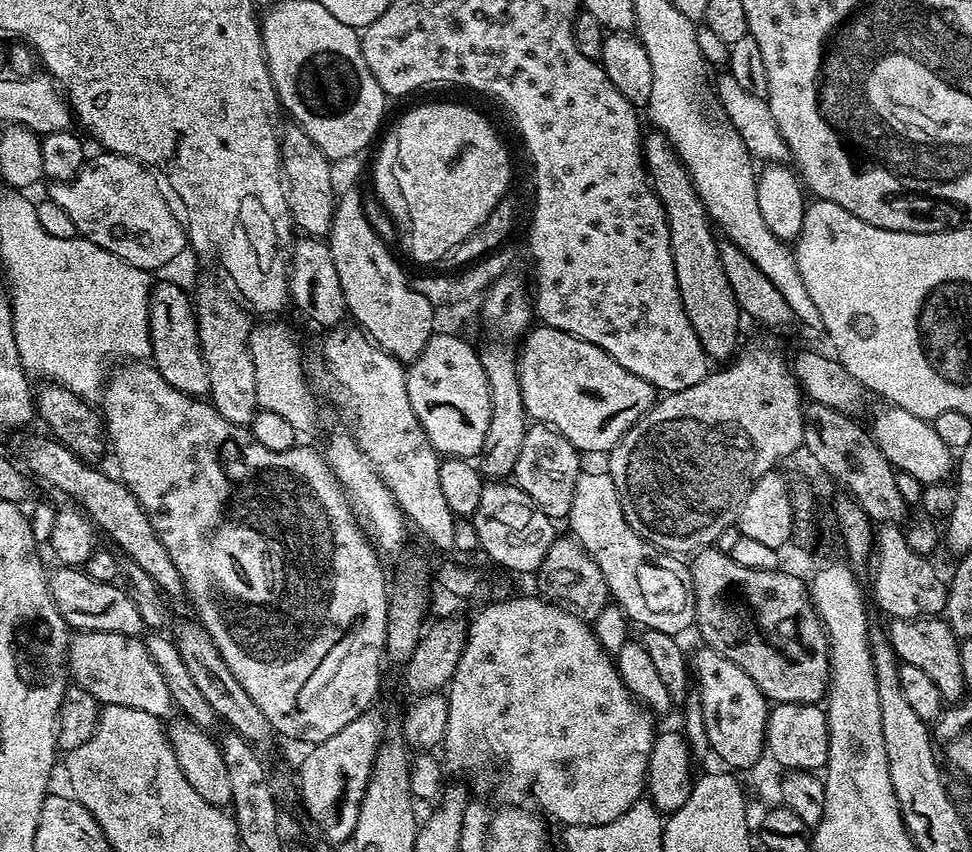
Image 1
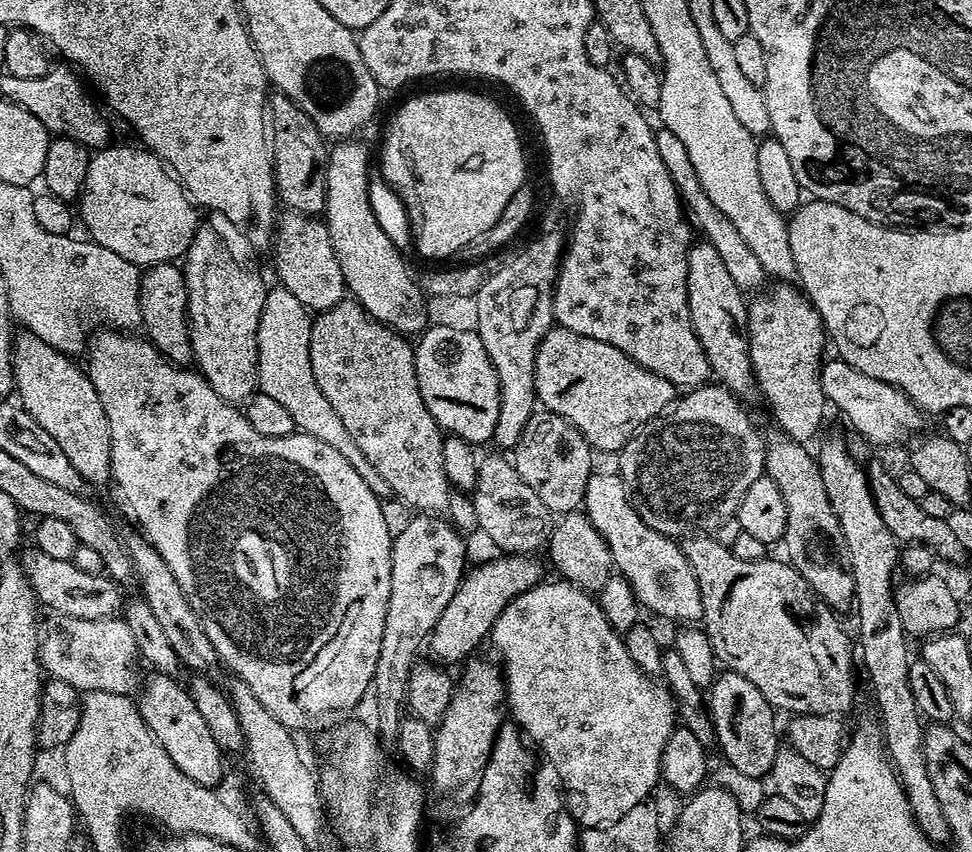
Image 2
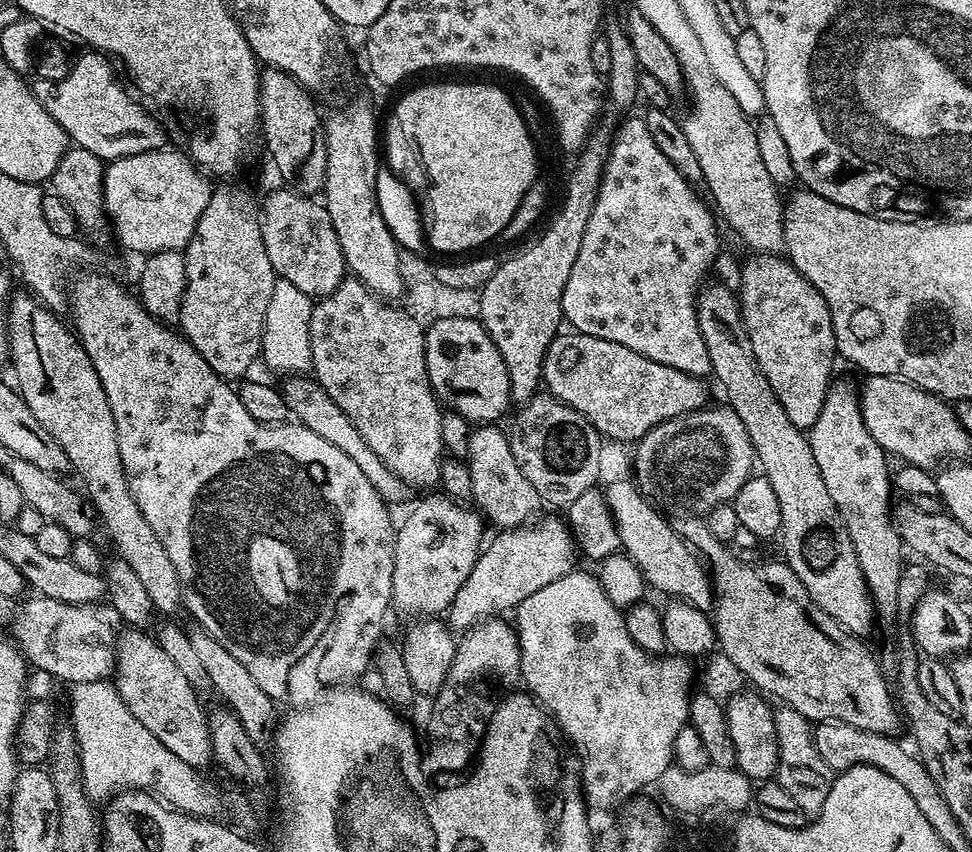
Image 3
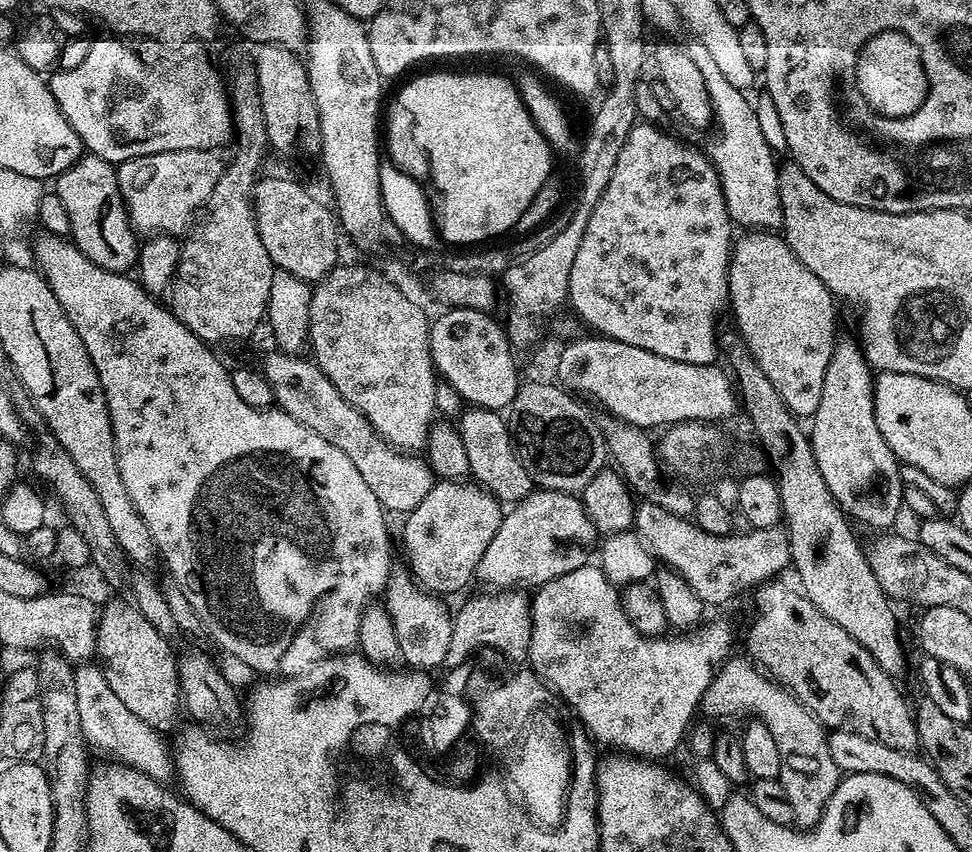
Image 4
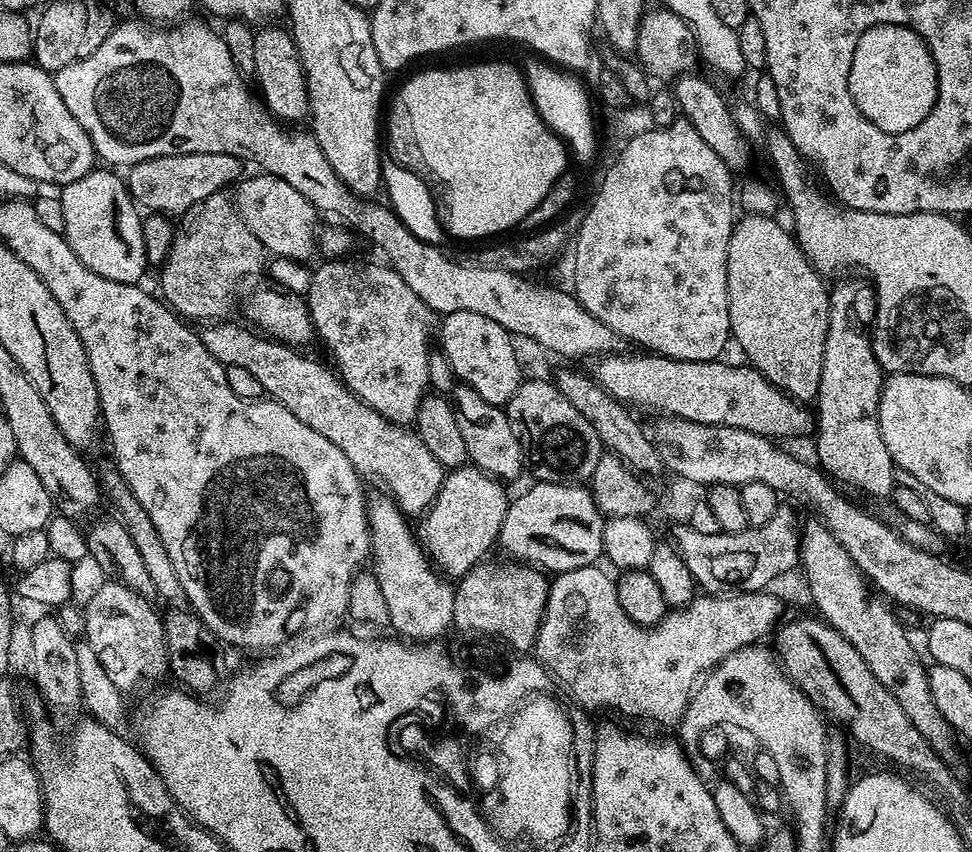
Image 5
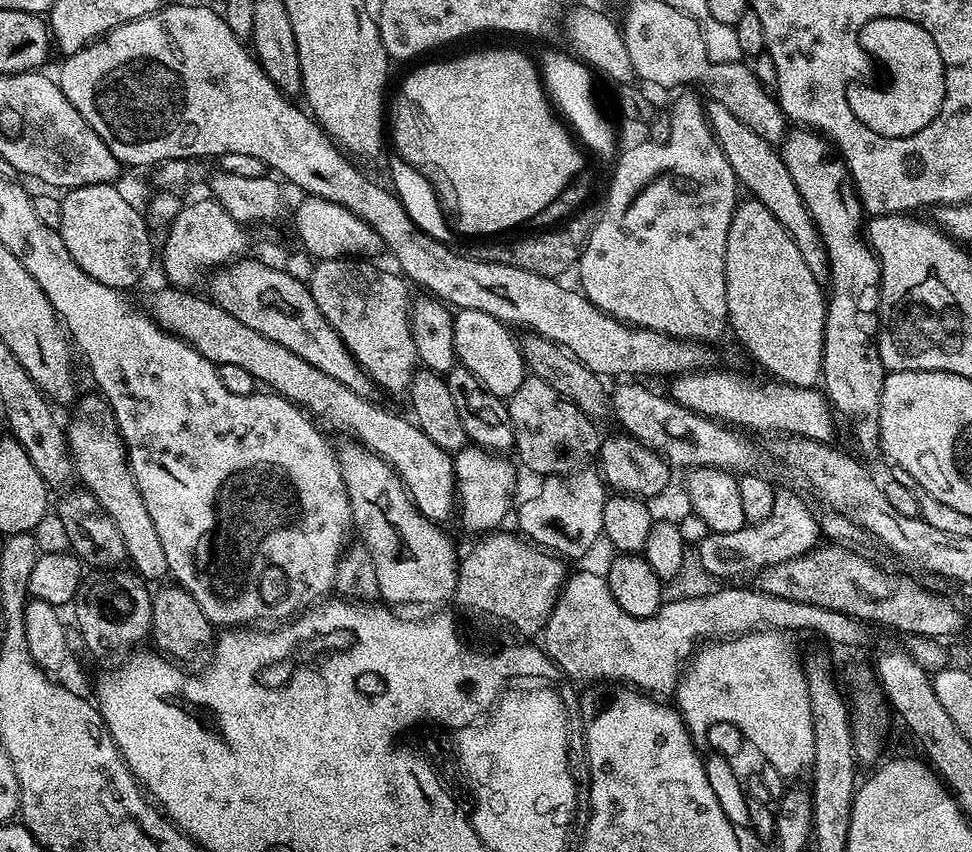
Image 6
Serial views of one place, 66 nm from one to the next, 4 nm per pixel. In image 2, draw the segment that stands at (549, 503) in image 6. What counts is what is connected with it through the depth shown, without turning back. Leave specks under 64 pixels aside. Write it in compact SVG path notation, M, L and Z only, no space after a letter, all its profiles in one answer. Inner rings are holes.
M500 554L497 557L480 565L477 563L469 569L454 597L437 618L428 637L428 647L437 659L452 663L475 643L485 641L493 621L500 616L506 605L518 594L539 583L543 577L539 564L532 560L534 558L524 554Z

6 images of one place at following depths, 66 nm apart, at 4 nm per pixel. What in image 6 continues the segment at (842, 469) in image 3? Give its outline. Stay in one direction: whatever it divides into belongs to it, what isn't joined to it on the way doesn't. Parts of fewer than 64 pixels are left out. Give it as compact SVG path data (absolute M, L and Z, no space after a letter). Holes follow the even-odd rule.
M796 126L785 135L778 151L786 162L786 170L790 170L790 178L794 178L794 186L798 186L800 201L808 207L808 213L828 250L832 292L830 288L824 314L822 391L833 413L848 423L853 442L860 444L864 452L877 451L882 386L886 375L874 339L880 310L880 261L862 235L860 198L855 188L846 187L844 162L834 155L825 137L803 126Z

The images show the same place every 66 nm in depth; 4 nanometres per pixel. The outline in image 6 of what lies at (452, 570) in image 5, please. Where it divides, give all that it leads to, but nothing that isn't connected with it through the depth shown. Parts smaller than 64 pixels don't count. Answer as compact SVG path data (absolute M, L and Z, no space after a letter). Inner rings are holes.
M465 446L455 453L452 465L456 471L456 495L458 497L458 520L468 532L487 534L499 529L500 524L513 511L512 499L516 496L517 465L504 460L503 455L489 452L486 448Z

